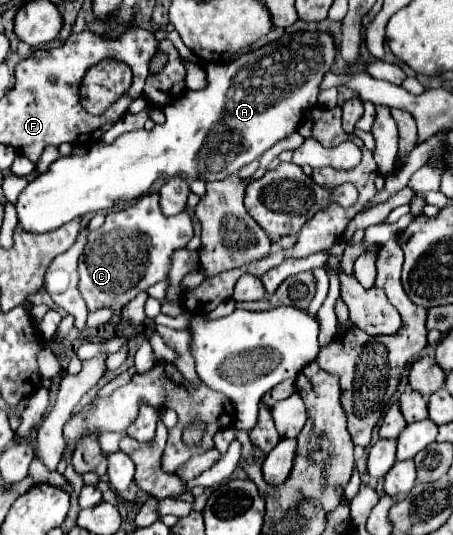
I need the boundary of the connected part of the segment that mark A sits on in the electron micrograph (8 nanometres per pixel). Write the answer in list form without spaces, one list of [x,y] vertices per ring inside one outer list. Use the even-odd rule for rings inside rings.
[[[300,32],[282,36],[274,44],[266,44],[258,50],[246,52],[228,64],[208,64],[208,86],[202,90],[186,90],[180,100],[164,108],[166,122],[154,126],[152,132],[136,130],[124,136],[118,136],[112,144],[96,142],[88,148],[86,154],[70,154],[58,158],[46,174],[34,178],[18,196],[16,214],[18,226],[26,232],[50,232],[56,230],[74,218],[96,214],[108,210],[118,202],[130,202],[150,190],[150,186],[160,178],[160,174],[188,174],[190,180],[202,178],[204,182],[224,180],[252,160],[260,158],[268,148],[278,140],[296,132],[300,126],[300,116],[318,104],[318,88],[324,72],[330,72],[334,62],[334,38],[320,32]],[[202,146],[212,146],[208,152],[202,152]]]

